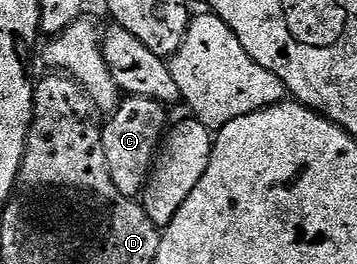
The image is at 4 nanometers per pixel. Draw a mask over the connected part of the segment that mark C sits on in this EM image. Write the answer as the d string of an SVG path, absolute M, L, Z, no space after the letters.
M126 96L105 119L102 128L104 156L108 160L108 172L112 176L112 184L126 198L137 199L146 187L155 159L159 155L159 146L168 129L166 122L167 107L151 98L135 98Z

